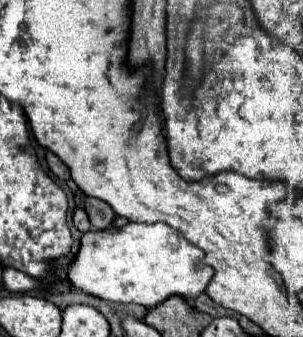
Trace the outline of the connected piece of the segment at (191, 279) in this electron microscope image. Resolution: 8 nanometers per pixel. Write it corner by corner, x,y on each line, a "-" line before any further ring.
127,223
123,227
109,227
103,231
87,231
81,237
79,253
75,255
73,263
67,267
67,277
73,287
93,297
115,301
115,303
139,303
145,307
155,307
171,295
181,295
183,299
195,299
199,293
205,291
207,283
211,281
213,269
211,267
197,267
197,261
205,253
189,243
179,231
171,229
167,223

